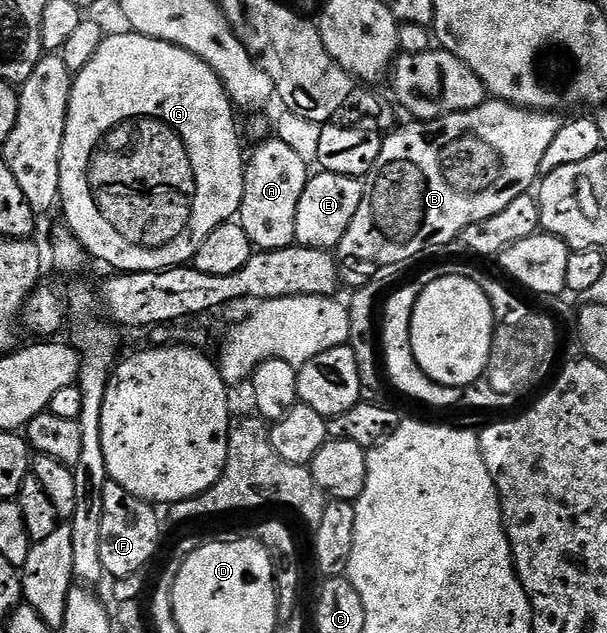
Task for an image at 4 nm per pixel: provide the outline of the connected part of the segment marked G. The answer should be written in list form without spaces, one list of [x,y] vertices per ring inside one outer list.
[[[122,30],[104,35],[97,54],[79,72],[74,73],[71,82],[71,97],[65,122],[65,142],[61,146],[61,186],[59,204],[63,216],[67,219],[70,235],[79,241],[79,245],[88,257],[108,264],[111,270],[121,272],[164,272],[167,268],[181,268],[194,261],[201,242],[209,238],[217,226],[234,221],[239,215],[241,194],[243,193],[243,169],[245,167],[245,148],[239,145],[241,128],[235,125],[236,109],[231,97],[219,81],[219,76],[201,58],[189,50],[161,42],[157,38],[143,36],[139,32]]]

